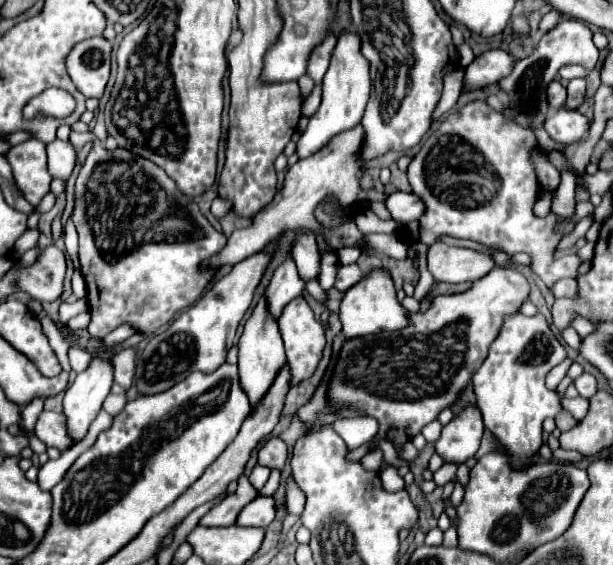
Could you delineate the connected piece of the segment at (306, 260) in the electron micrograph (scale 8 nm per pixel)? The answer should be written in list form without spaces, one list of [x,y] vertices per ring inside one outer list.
[[[310,234],[298,236],[294,248],[292,248],[292,258],[298,266],[298,274],[304,282],[308,280],[318,280],[320,274],[320,250],[316,244],[316,238]]]

